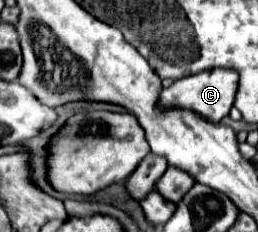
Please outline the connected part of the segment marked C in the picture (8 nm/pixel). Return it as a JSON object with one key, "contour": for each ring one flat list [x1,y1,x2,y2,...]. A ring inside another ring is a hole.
{"contour":[[226,69,204,71,204,73,198,73,198,75,178,79,170,87,162,89,162,93,158,97,158,105,160,105,160,109,188,109,188,111,198,113,206,121,218,123,222,117,226,117,230,113,236,87,238,87,236,71,226,71]]}

